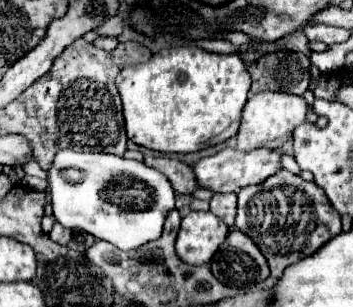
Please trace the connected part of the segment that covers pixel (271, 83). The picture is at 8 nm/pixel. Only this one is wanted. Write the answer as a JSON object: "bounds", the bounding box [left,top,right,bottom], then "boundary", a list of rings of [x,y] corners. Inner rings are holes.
{"bounds":[247,51,311,95],"boundary":[[[273,51],[251,63],[247,69],[251,73],[253,93],[265,89],[303,95],[311,83],[309,73],[311,61],[305,53],[295,51]]]}

